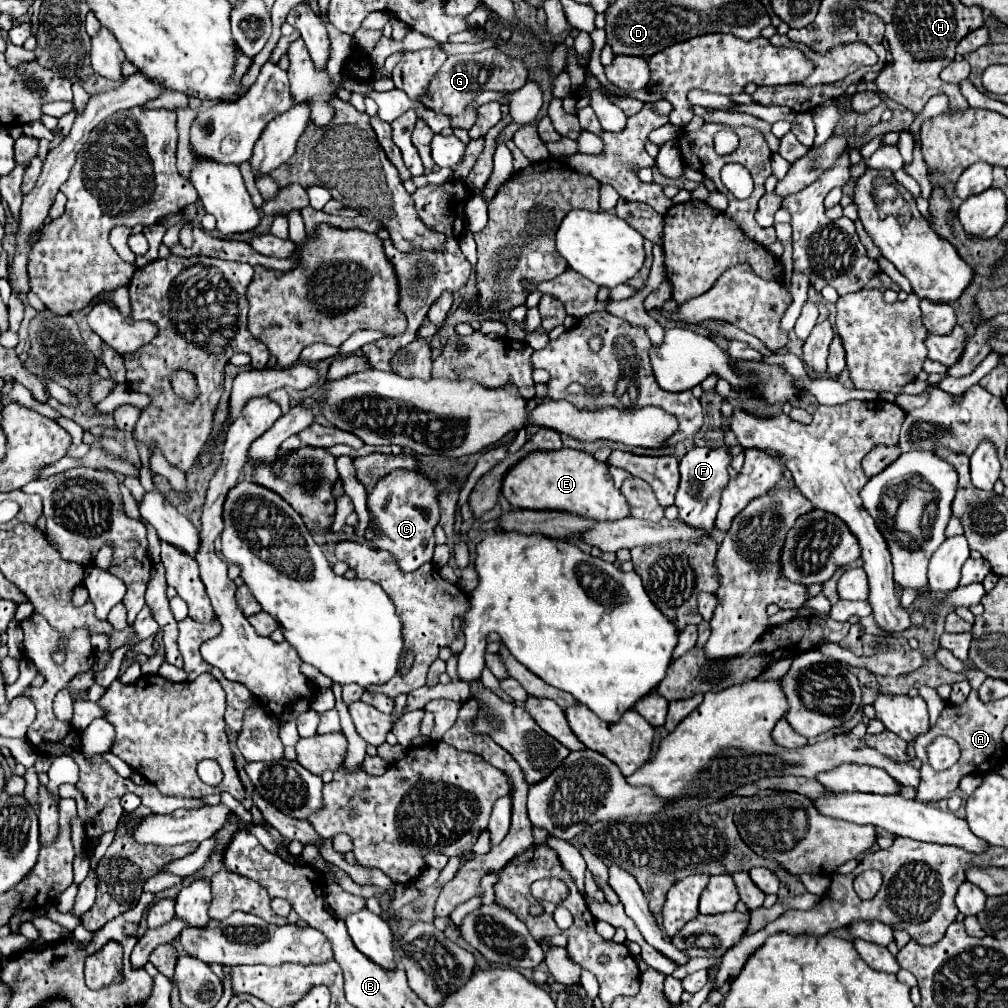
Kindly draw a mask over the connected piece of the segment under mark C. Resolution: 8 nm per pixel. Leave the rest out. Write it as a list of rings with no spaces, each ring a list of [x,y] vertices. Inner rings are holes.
[[[394,470],[382,476],[368,494],[370,524],[364,538],[378,550],[386,550],[394,556],[396,564],[404,572],[418,570],[424,562],[432,560],[434,552],[434,526],[440,520],[438,488],[436,480],[416,470]]]

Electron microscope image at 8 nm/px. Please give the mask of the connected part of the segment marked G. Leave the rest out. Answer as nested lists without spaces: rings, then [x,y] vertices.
[[[488,50],[474,54],[472,58],[448,56],[442,68],[432,78],[428,92],[422,96],[422,104],[434,112],[442,112],[452,116],[452,128],[460,126],[470,130],[474,124],[476,110],[466,110],[466,106],[484,90],[518,90],[524,86],[528,78],[528,68],[522,60],[510,56],[488,56]]]

